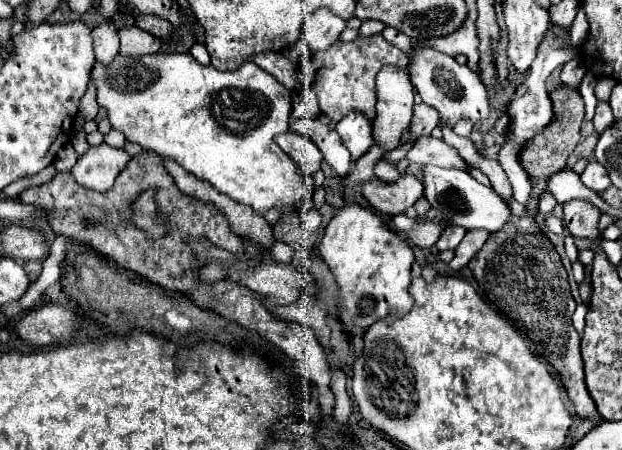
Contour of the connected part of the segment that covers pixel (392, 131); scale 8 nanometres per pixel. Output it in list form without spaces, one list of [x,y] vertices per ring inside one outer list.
[[[385,65],[377,75],[377,117],[373,123],[375,143],[395,149],[403,129],[413,115],[413,85],[409,85],[409,69],[393,69]]]

